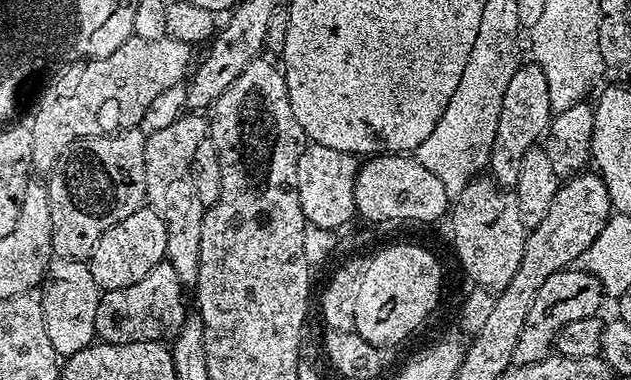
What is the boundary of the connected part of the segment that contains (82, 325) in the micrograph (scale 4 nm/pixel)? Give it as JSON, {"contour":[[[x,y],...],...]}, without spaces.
{"contour":[[[80,258],[52,260],[44,282],[40,301],[46,319],[46,330],[54,350],[62,358],[69,358],[77,351],[91,345],[96,338],[96,315],[102,297],[101,288],[93,279],[90,264]]]}

